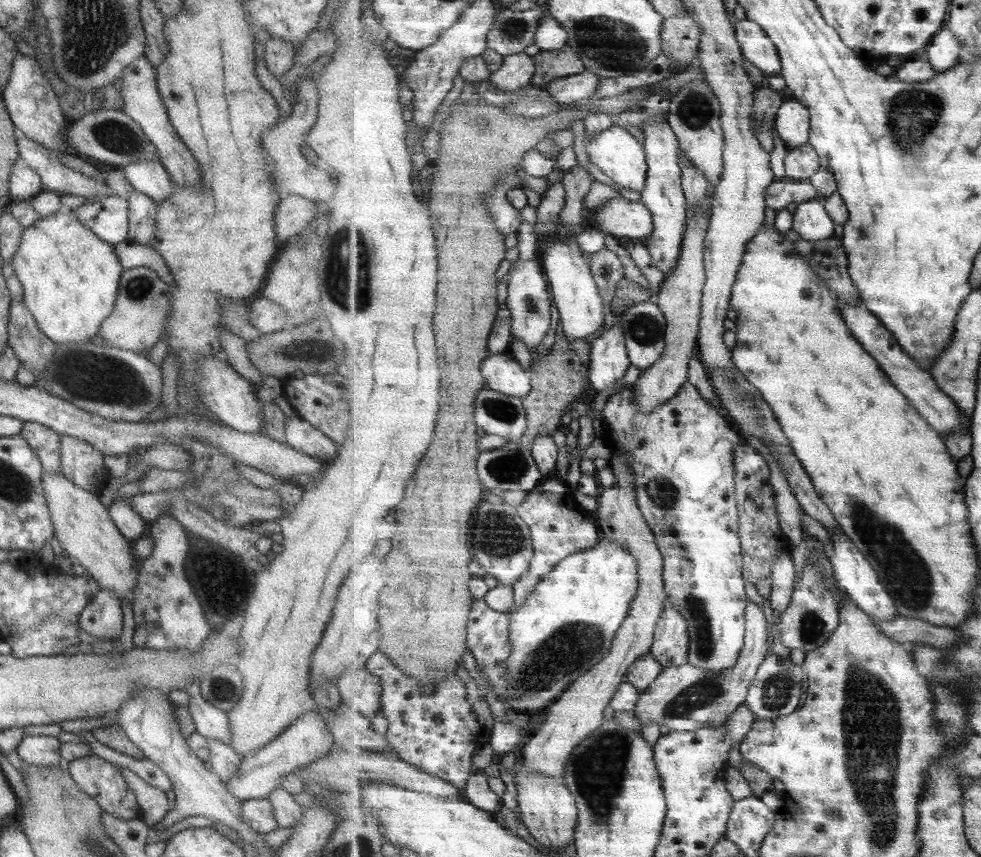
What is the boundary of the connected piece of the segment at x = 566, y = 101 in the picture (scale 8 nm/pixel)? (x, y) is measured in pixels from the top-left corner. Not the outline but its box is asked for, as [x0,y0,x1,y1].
[543,70,600,105]

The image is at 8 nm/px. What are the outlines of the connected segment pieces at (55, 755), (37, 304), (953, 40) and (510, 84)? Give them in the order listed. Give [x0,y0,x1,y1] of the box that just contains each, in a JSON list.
[[16,735,62,768],[10,209,123,344],[925,26,961,73],[491,54,537,92]]

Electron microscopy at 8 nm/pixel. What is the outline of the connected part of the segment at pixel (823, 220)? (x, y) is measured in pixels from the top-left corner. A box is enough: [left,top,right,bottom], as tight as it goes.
[792,199,836,240]

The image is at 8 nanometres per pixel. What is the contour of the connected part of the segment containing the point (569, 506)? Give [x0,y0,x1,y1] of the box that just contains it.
[514,474,602,607]

